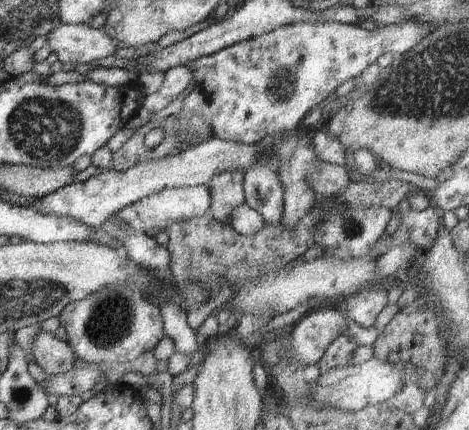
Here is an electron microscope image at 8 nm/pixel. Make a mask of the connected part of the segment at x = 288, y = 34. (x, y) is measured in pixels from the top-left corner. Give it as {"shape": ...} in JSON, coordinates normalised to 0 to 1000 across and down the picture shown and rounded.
{"shape":[[[883,44],[791,72],[712,49],[627,53],[507,95],[394,153],[409,158],[412,184],[437,219],[456,316],[539,337],[567,314],[588,321],[610,305],[631,307],[652,265],[733,188],[768,177],[817,126],[866,126],[930,67]]]}

